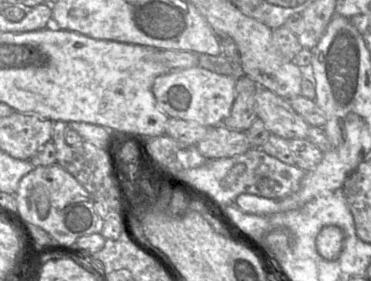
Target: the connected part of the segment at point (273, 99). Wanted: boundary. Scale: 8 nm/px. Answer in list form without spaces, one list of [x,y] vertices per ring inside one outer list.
[[[258,87],[256,113],[271,134],[290,139],[308,139],[310,125],[297,114],[289,103],[272,91]]]

